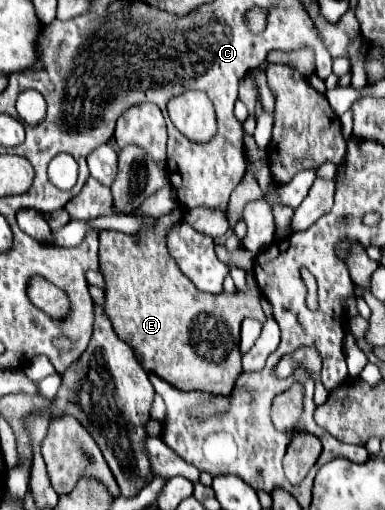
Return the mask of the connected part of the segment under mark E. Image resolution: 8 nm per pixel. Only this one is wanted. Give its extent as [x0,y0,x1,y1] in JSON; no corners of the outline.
[99,207,265,395]

